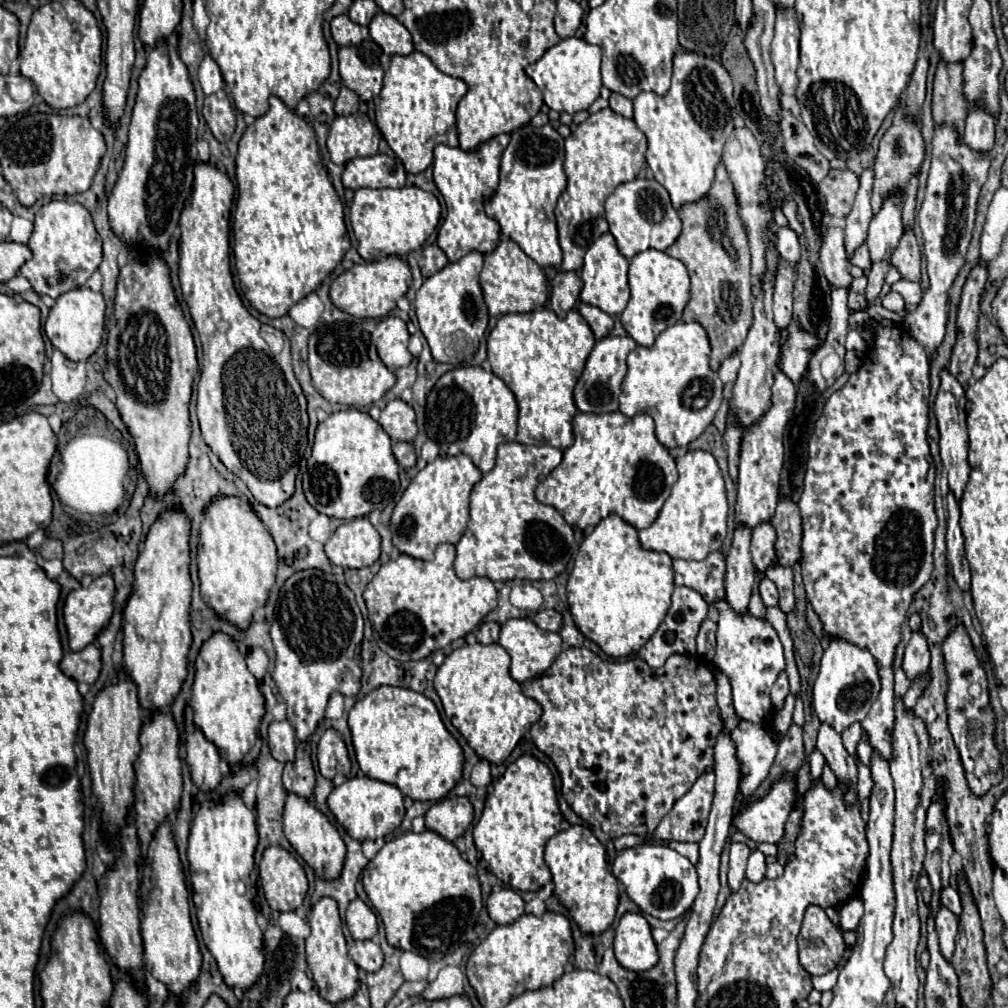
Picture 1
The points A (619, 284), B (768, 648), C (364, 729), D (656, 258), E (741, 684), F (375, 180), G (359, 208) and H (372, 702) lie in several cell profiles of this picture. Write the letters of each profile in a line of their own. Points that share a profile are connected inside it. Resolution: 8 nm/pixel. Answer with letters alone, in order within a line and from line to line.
A
B E
C H
D
F
G

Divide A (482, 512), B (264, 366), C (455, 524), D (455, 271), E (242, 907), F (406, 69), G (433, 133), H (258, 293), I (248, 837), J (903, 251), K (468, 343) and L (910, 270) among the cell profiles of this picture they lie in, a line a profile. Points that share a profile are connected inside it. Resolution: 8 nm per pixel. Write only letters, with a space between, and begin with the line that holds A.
A
B
C
D K
E I
F G
H
J L

